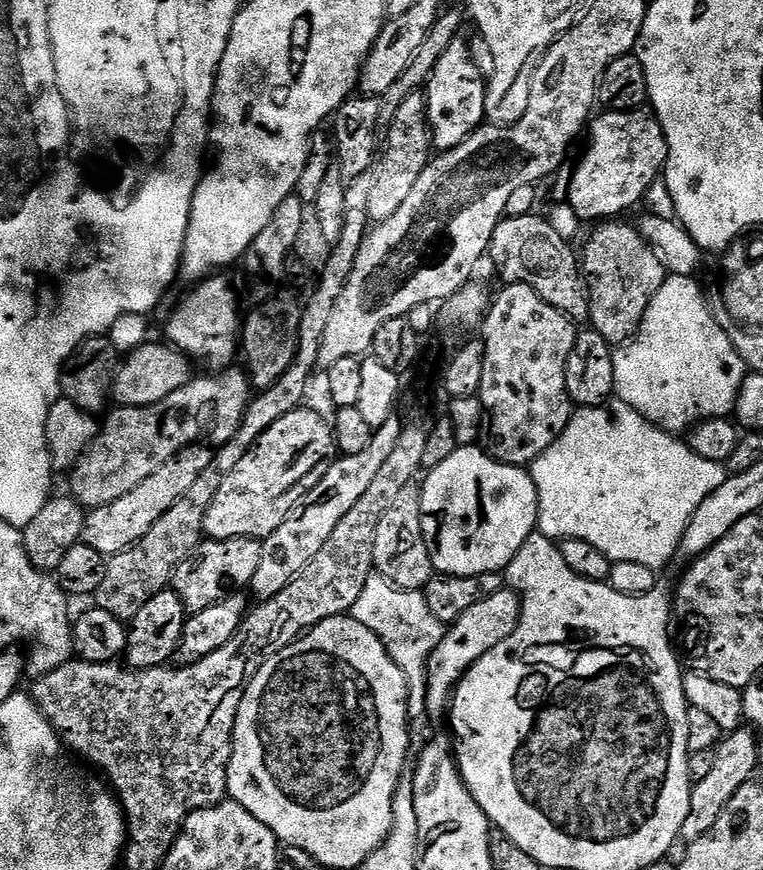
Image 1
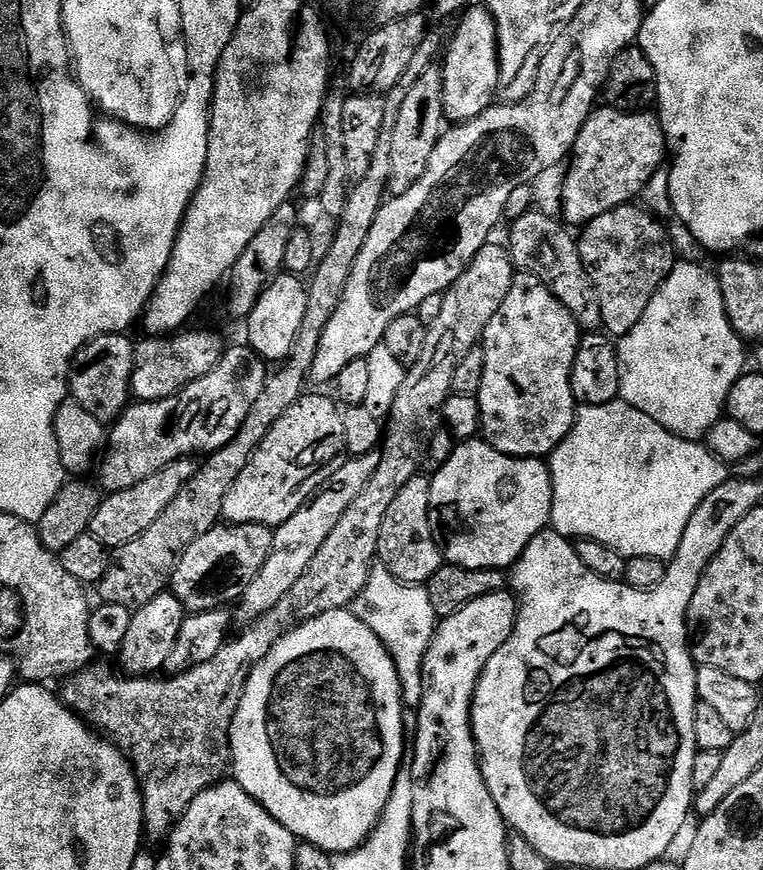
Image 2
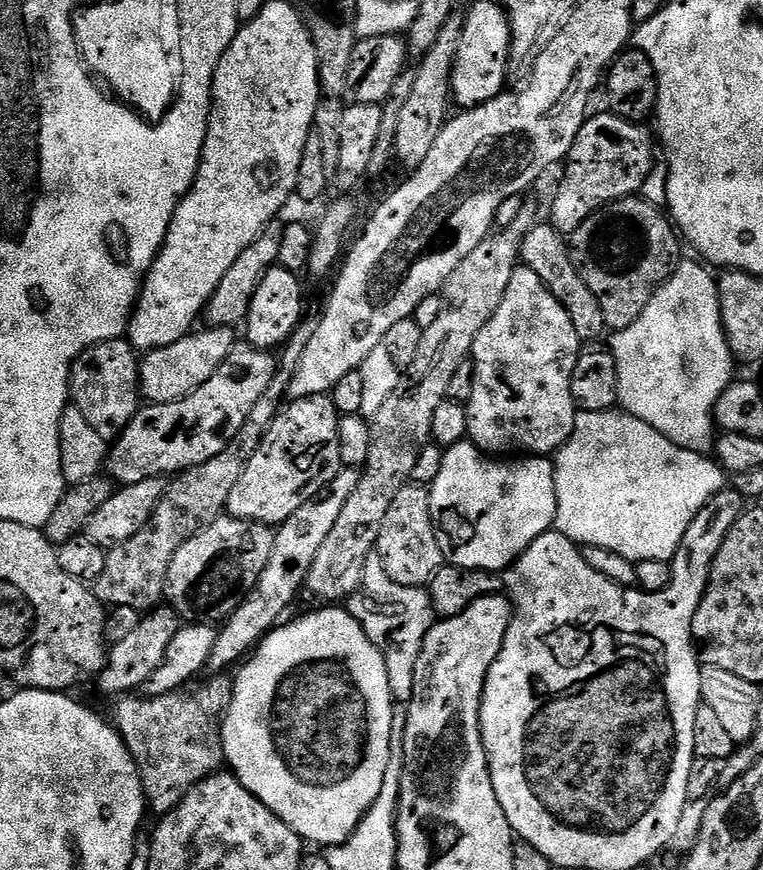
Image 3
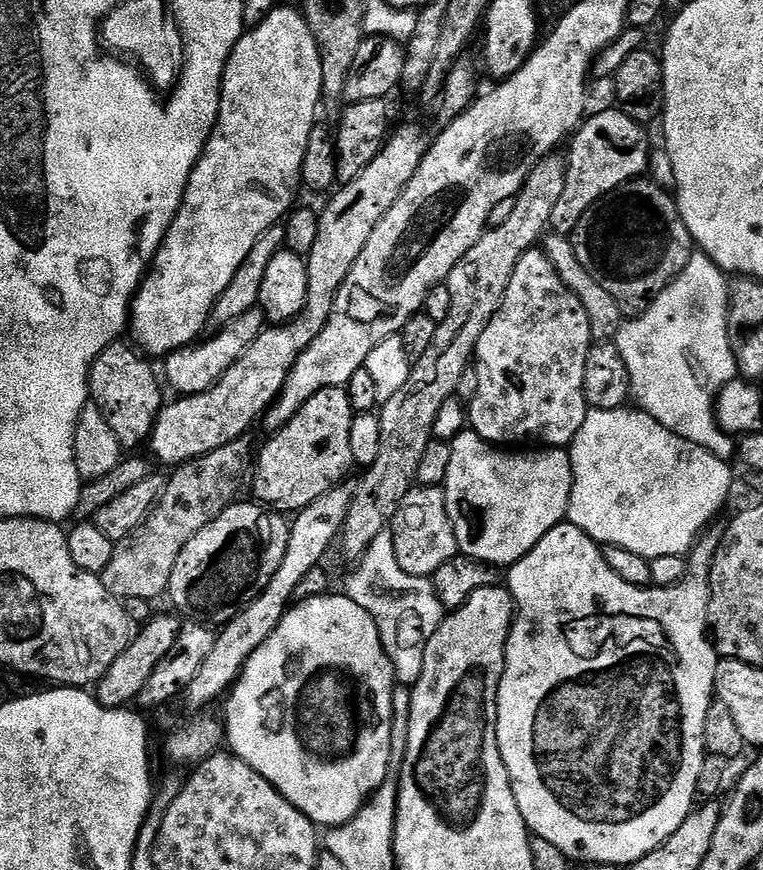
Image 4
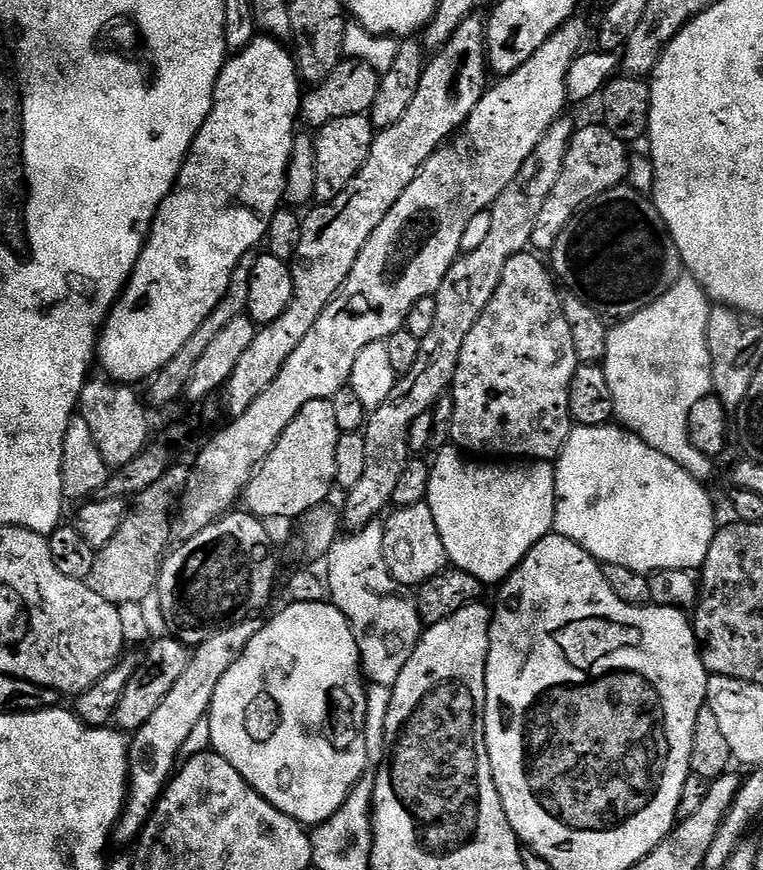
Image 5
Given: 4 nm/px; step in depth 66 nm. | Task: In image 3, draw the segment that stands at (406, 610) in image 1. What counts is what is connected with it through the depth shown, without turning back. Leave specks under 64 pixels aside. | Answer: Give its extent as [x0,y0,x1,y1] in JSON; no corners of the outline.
[346,550,436,704]

